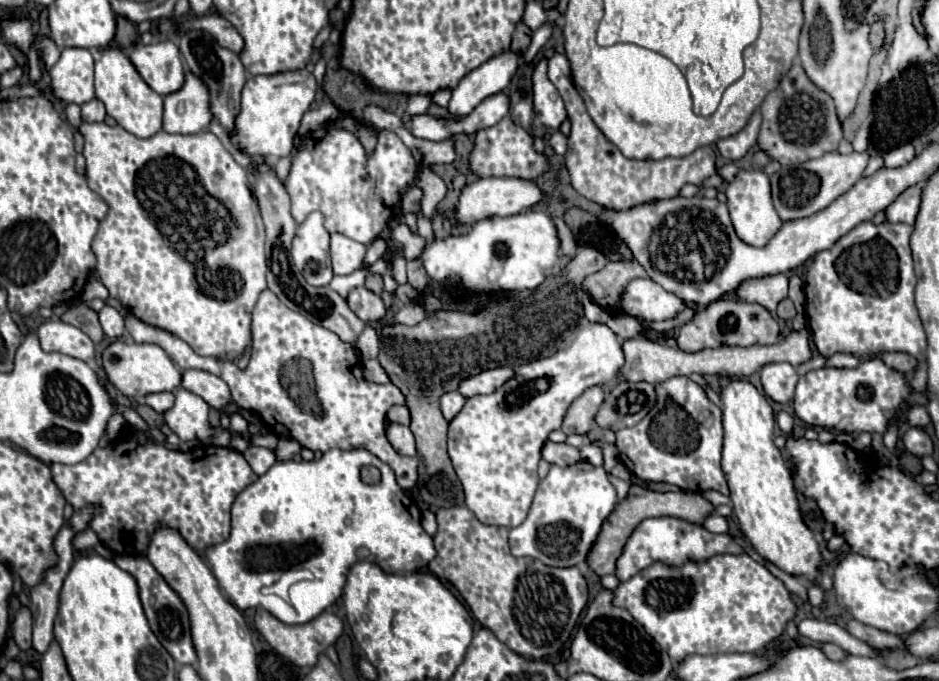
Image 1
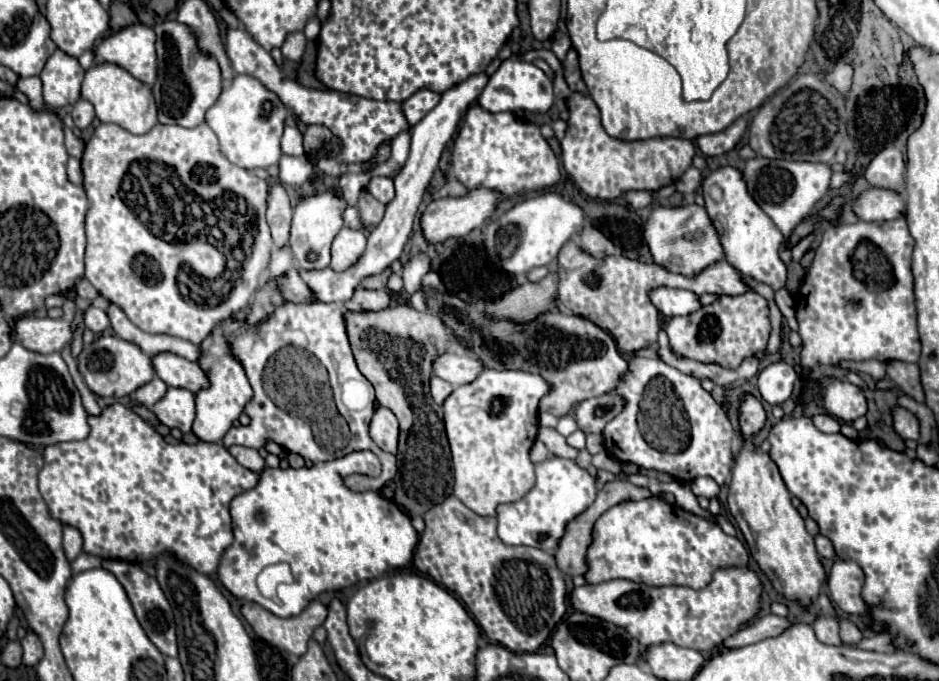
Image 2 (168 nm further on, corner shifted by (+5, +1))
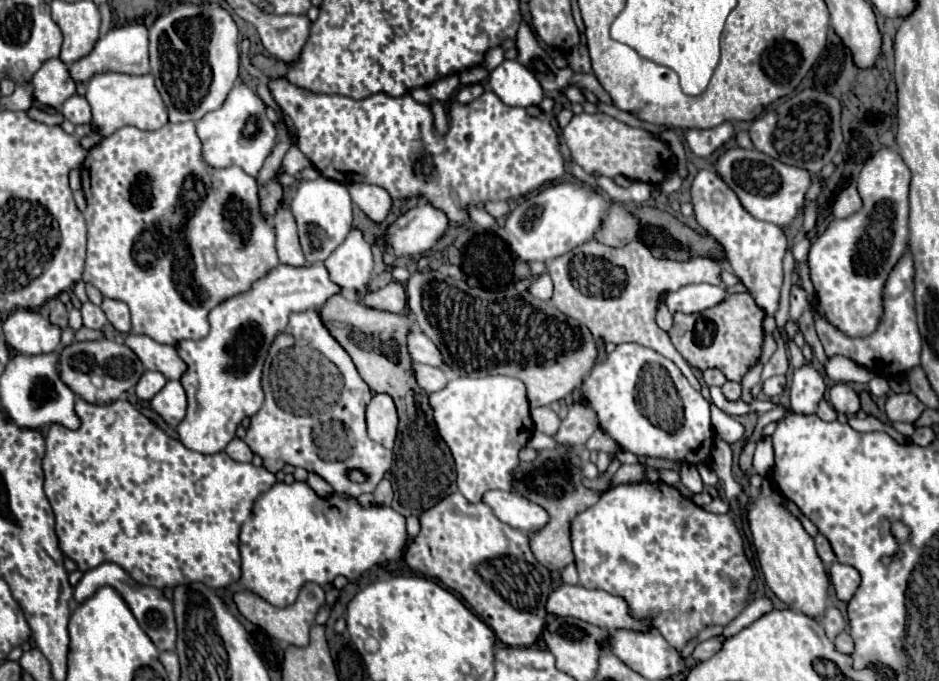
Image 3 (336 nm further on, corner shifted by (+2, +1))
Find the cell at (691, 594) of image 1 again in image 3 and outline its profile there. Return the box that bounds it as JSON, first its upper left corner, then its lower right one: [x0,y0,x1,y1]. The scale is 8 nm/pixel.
[546,585,650,631]

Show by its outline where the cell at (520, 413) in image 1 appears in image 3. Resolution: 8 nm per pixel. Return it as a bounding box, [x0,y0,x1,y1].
[428,375,534,503]

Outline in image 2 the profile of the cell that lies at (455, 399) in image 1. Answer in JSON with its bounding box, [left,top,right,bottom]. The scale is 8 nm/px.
[431,377,453,405]

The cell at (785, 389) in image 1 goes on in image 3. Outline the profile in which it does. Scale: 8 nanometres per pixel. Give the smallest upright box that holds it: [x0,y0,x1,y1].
[762,377,786,397]

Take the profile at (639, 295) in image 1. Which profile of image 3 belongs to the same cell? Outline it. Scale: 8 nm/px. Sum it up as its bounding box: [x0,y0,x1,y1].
[666,283,728,313]

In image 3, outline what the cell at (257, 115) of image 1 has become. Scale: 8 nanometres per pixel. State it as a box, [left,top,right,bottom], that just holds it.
[196,83,276,177]

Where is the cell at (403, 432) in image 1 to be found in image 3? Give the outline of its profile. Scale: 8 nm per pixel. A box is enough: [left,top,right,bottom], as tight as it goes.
[366,393,398,449]

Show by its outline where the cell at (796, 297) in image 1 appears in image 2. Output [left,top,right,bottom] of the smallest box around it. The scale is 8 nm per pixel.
[703,165,787,289]

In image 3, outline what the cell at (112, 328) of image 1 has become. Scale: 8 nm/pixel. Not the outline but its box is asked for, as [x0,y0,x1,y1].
[80,301,106,329]

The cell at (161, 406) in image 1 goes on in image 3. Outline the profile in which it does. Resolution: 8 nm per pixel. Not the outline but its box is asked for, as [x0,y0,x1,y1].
[136,371,166,401]

